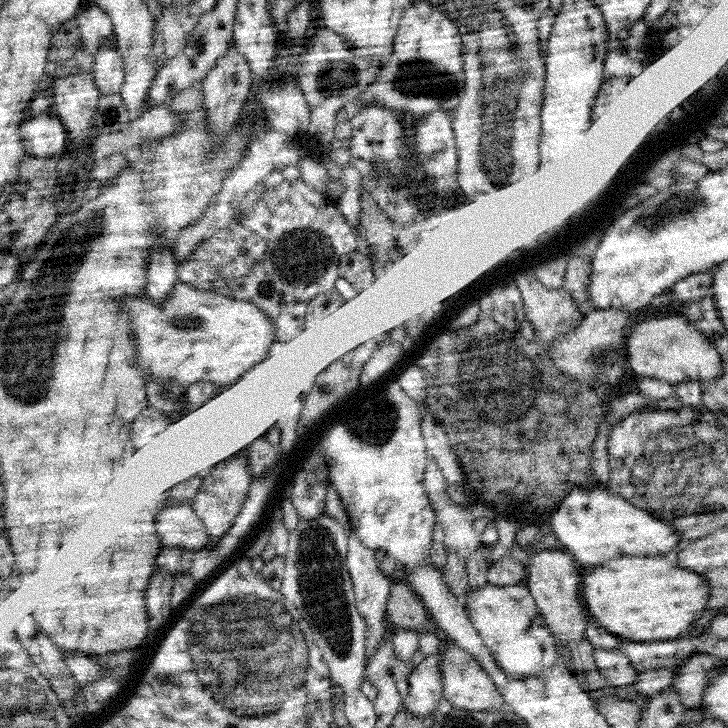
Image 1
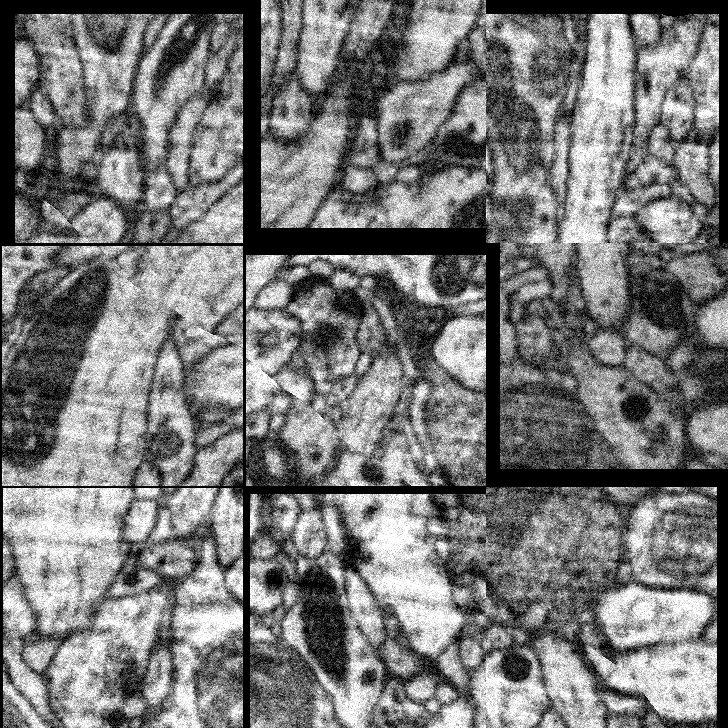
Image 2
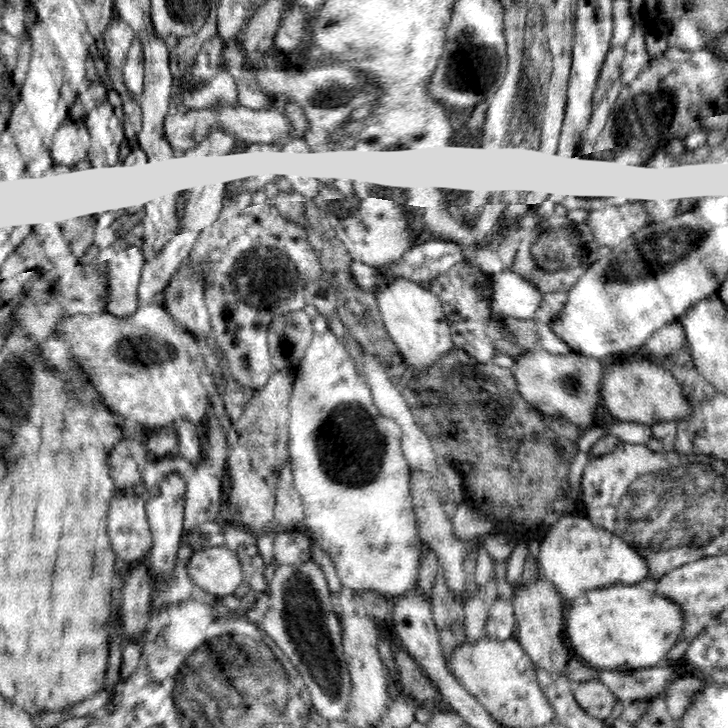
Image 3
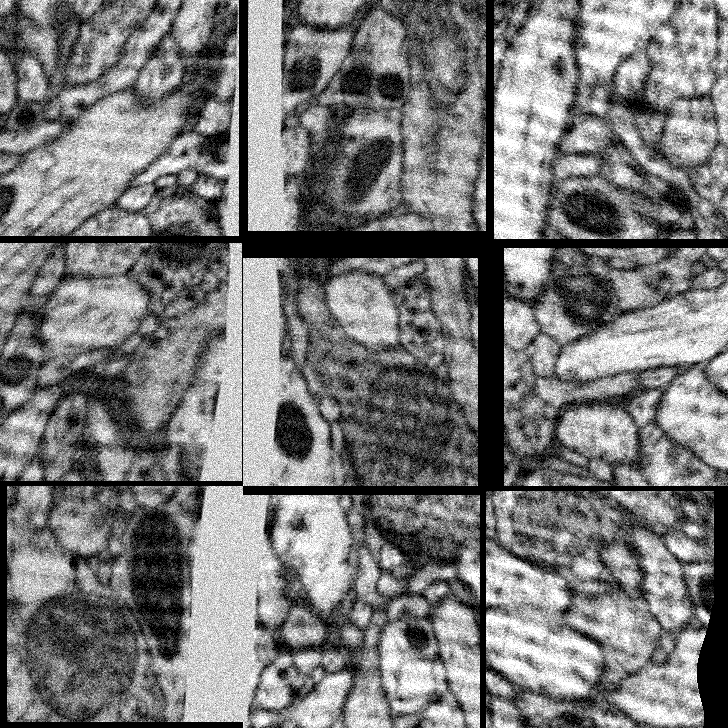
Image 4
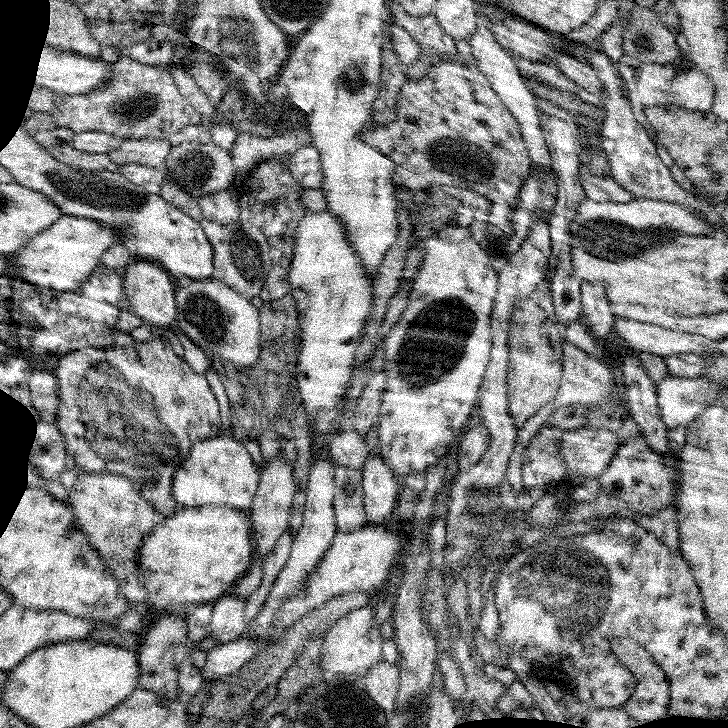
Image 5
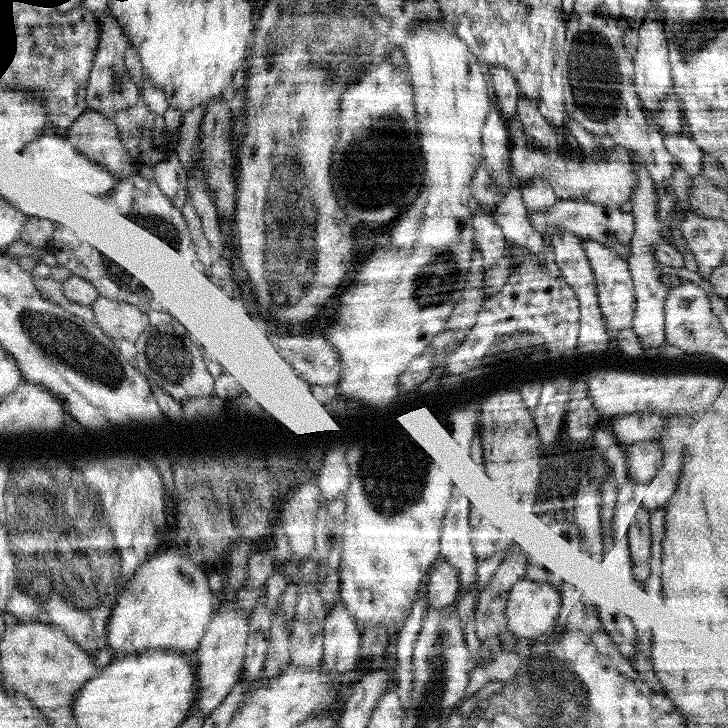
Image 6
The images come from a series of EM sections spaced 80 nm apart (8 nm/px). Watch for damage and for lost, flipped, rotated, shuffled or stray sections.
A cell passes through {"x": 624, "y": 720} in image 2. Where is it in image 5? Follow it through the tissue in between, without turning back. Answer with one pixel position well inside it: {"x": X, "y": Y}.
{"x": 229, "y": 614}

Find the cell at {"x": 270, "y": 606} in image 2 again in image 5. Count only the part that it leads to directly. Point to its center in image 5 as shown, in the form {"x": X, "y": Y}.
{"x": 589, "y": 451}

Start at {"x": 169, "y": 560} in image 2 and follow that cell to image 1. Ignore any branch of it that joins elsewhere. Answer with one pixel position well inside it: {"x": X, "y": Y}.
{"x": 176, "y": 525}

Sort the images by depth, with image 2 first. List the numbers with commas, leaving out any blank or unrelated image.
2, 4, 1, 3, 6, 5

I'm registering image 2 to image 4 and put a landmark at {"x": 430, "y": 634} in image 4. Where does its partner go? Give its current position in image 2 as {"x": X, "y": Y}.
{"x": 526, "y": 655}

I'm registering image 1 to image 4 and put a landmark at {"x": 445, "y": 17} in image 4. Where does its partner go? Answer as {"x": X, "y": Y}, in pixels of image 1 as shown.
{"x": 495, "y": 16}

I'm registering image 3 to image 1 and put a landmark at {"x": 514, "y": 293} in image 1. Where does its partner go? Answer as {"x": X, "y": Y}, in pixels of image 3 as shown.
{"x": 482, "y": 328}

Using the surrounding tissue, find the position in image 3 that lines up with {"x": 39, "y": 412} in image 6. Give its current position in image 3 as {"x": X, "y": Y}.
{"x": 694, "y": 313}

